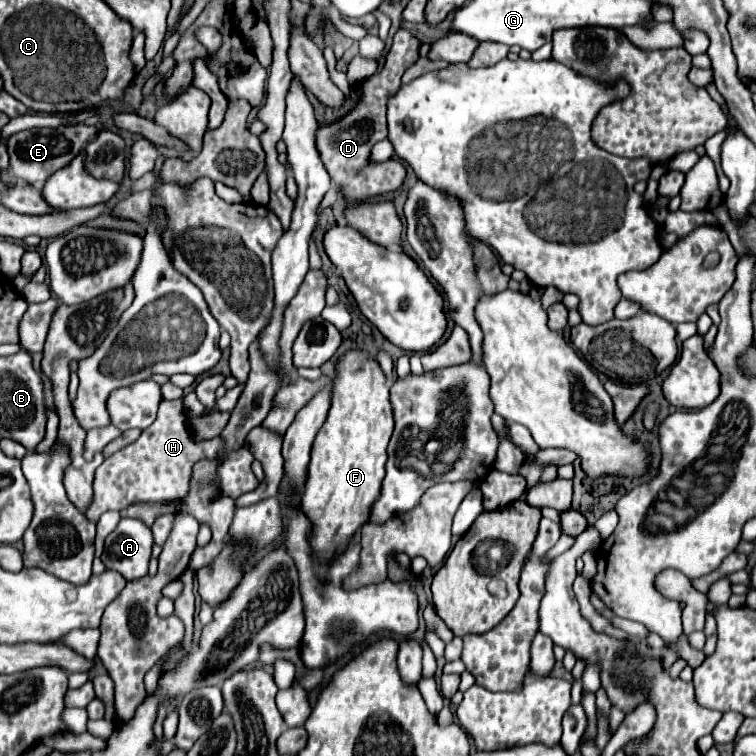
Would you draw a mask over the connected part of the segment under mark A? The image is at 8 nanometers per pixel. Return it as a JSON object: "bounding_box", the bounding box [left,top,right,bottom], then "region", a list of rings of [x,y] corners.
{"bounding_box":[102,518,152,580],"region":[[[122,518],[116,530],[106,538],[102,562],[106,570],[120,572],[126,580],[140,580],[148,574],[152,552],[152,532],[140,520]]]}

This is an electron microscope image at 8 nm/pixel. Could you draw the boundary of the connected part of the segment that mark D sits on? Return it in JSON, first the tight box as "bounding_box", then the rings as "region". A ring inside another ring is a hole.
{"bounding_box":[316,28,422,202],"region":[[[400,28],[394,36],[392,48],[386,56],[386,64],[382,66],[382,70],[356,86],[358,100],[354,108],[346,112],[340,120],[318,126],[316,146],[318,146],[320,158],[332,182],[340,186],[340,196],[348,202],[364,202],[368,198],[394,192],[404,184],[406,166],[398,158],[392,158],[386,162],[372,162],[370,152],[376,142],[386,138],[388,94],[394,94],[400,88],[400,78],[404,70],[410,68],[420,58],[420,46],[422,46],[422,40],[418,40],[410,30]]]}

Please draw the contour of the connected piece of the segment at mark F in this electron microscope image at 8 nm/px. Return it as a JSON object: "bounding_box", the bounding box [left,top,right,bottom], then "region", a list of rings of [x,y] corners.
{"bounding_box":[302,348,394,562],"region":[[[360,348],[344,352],[336,362],[336,378],[332,380],[332,404],[328,418],[320,432],[316,434],[312,446],[312,460],[308,466],[308,480],[302,494],[304,514],[314,524],[314,550],[320,562],[328,560],[338,548],[342,548],[350,536],[368,520],[368,510],[374,500],[380,496],[380,484],[384,478],[386,464],[386,446],[394,430],[392,406],[388,400],[388,378],[382,372],[380,364]]]}

